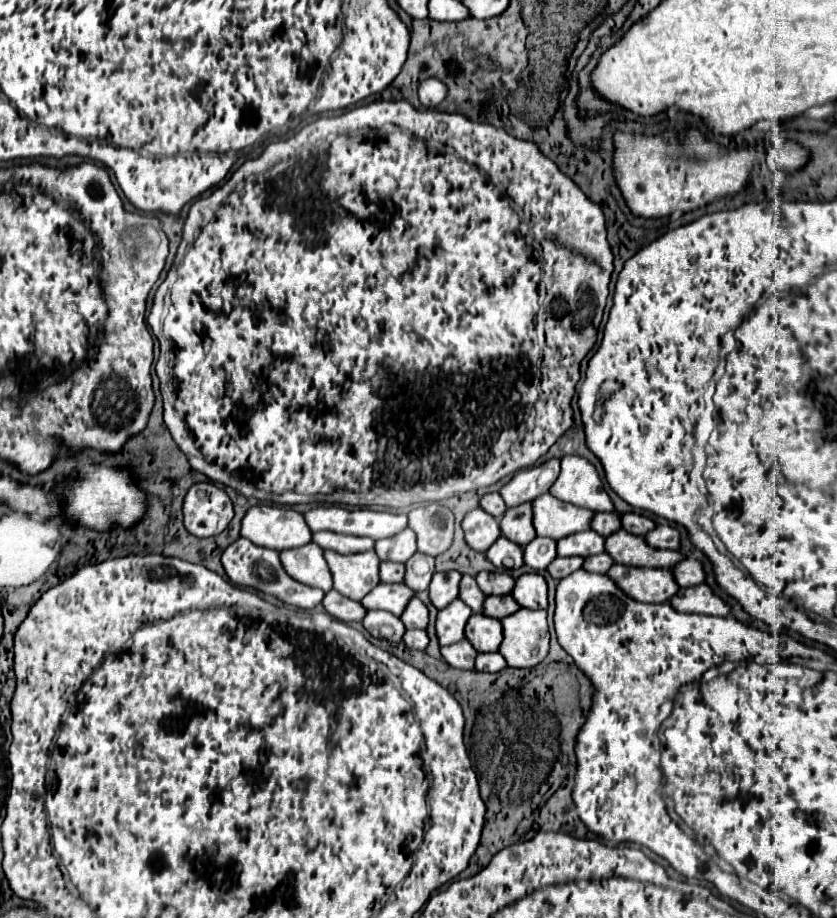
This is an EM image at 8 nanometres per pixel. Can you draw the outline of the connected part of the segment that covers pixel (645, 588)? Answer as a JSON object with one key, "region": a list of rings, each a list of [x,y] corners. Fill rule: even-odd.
{"region":[[[612,564],[606,576],[632,600],[638,602],[668,602],[678,592],[674,576],[664,568],[634,568]]]}

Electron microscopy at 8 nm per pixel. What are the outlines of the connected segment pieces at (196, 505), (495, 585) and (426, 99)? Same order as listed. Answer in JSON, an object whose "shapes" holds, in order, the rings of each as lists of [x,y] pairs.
{"shapes":[[[[212,482],[190,486],[182,504],[184,528],[198,538],[220,534],[232,520],[234,510],[228,494]]],[[[480,572],[476,574],[476,582],[486,596],[504,596],[514,588],[514,578],[508,572]]],[[[436,78],[422,80],[418,86],[418,98],[420,98],[422,106],[434,108],[446,98],[446,86],[442,86],[442,82],[438,82]]]]}

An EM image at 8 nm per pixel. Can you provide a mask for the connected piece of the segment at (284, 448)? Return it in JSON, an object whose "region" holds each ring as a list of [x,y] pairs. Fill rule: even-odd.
{"region":[[[406,100],[370,102],[370,104],[358,106],[354,110],[348,110],[342,116],[318,118],[316,122],[304,126],[290,140],[268,144],[266,150],[258,158],[244,162],[208,198],[200,198],[190,206],[190,216],[186,218],[184,238],[182,238],[182,244],[178,246],[174,266],[172,266],[168,278],[158,286],[158,290],[154,294],[154,306],[148,316],[148,324],[154,332],[154,336],[158,338],[160,352],[166,354],[166,364],[170,368],[168,385],[164,388],[160,387],[163,397],[164,423],[169,432],[172,432],[174,442],[186,454],[186,458],[194,470],[202,472],[212,482],[220,482],[224,486],[238,490],[246,498],[270,500],[276,504],[290,504],[290,506],[292,504],[312,504],[312,502],[316,502],[316,504],[350,504],[350,506],[382,504],[382,506],[390,506],[390,508],[402,508],[402,506],[410,506],[414,502],[440,502],[440,500],[456,496],[460,492],[492,486],[494,482],[498,482],[500,478],[504,478],[508,474],[514,474],[522,468],[534,466],[538,462],[538,458],[544,456],[548,452],[548,448],[572,426],[570,400],[574,396],[576,382],[580,380],[580,362],[596,344],[598,326],[600,326],[602,312],[604,312],[606,298],[608,298],[608,282],[610,282],[610,274],[614,268],[612,260],[614,260],[614,256],[612,256],[608,240],[606,240],[604,214],[602,214],[600,206],[590,202],[586,198],[586,194],[566,174],[562,174],[558,170],[558,166],[552,160],[548,160],[532,142],[518,140],[518,138],[506,134],[504,130],[494,130],[494,126],[482,126],[480,122],[470,122],[462,114],[446,114],[446,112],[438,112],[438,110],[416,110]],[[278,178],[284,178],[284,184],[278,184]],[[534,224],[542,224],[546,238],[548,238],[544,244],[526,242]],[[530,390],[536,390],[538,396],[536,396],[536,402],[532,402],[528,406],[520,396],[522,396],[522,392],[530,392]],[[314,405],[318,405],[316,412],[314,412]],[[328,408],[336,410],[336,414],[328,412]]]}

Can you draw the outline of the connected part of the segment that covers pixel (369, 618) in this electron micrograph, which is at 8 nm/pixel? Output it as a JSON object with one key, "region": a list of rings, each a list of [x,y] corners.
{"region":[[[372,610],[372,612],[366,612],[362,624],[364,624],[364,628],[366,628],[374,638],[380,636],[380,634],[378,634],[378,628],[380,628],[380,626],[390,624],[390,626],[394,628],[392,642],[400,642],[400,640],[402,640],[402,634],[406,632],[402,620],[400,620],[398,616],[394,616],[394,614],[390,614],[390,612],[384,612],[384,610]]]}

